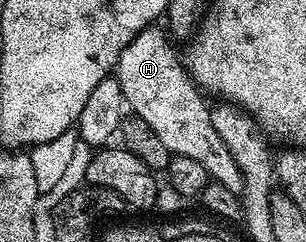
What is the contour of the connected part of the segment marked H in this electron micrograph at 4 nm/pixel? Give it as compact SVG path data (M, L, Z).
M150 28L139 32L135 40L123 48L115 67L115 77L122 88L124 105L151 127L151 132L159 136L170 155L188 156L203 164L212 181L241 196L244 192L243 172L239 170L231 150L223 144L222 137L215 132L210 103L205 103L206 95L190 78L182 59L178 54L176 56L169 44L170 35L165 34L160 34L157 28Z

